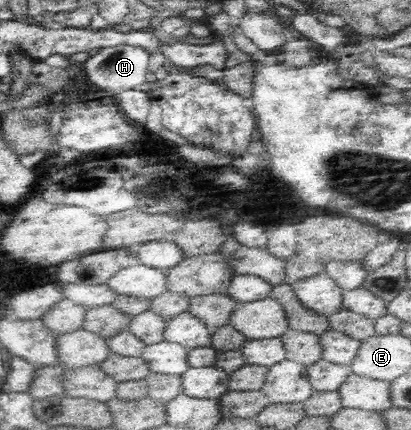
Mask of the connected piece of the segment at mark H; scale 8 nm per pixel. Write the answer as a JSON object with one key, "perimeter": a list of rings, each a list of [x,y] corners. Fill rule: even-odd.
{"perimeter":[[[119,44],[119,46],[111,46],[96,50],[91,56],[81,64],[91,83],[96,84],[101,90],[112,93],[114,97],[115,90],[125,92],[127,90],[139,89],[140,85],[149,79],[149,71],[147,70],[148,62],[151,54],[141,46],[130,46],[130,44]]]}

